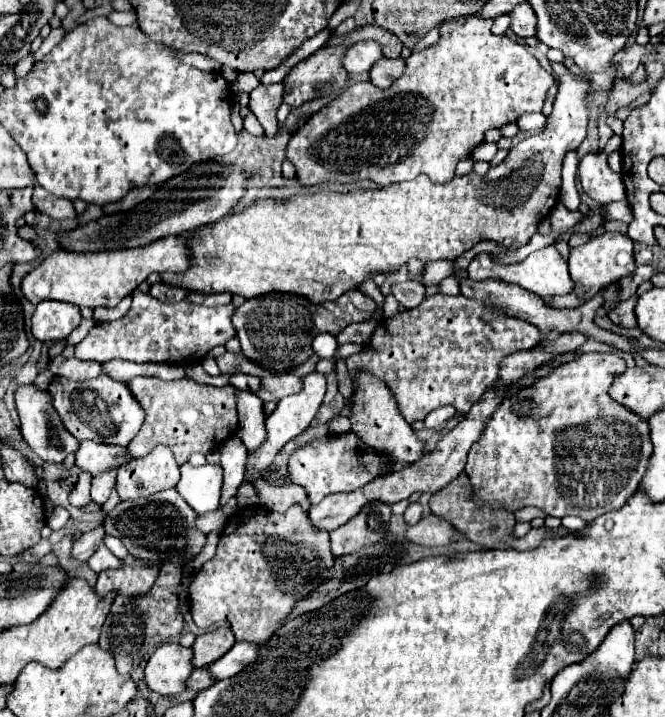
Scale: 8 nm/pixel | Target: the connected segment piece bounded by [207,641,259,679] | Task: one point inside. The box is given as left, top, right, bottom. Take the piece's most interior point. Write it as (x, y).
(243, 654)

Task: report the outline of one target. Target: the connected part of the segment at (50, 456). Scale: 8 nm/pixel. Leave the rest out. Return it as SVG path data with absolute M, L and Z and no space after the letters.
M21 385L15 393L17 411L21 417L21 433L29 447L47 463L63 463L67 455L77 453L79 441L61 425L57 411L53 409L47 391L39 391L35 385Z

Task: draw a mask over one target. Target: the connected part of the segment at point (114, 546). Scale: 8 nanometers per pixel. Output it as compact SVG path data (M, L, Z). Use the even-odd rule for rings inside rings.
M106 534L104 542L106 547L118 558L124 559L128 554L127 549L119 538Z

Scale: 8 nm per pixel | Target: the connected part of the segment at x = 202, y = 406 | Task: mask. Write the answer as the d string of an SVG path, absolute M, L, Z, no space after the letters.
M135 377L129 381L129 389L145 409L145 423L127 447L133 457L145 457L157 445L167 445L173 449L175 461L183 465L191 453L207 455L237 429L237 389L231 385L211 387L193 379L163 381L157 377Z

